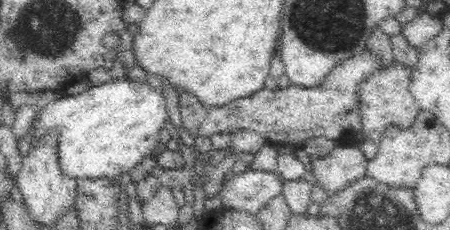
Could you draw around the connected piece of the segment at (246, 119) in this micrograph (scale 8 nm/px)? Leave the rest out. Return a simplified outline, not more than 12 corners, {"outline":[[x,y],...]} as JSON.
{"outline":[[365,49],[313,88],[256,91],[206,108],[181,92],[193,137],[253,130],[275,145],[361,131]]}

